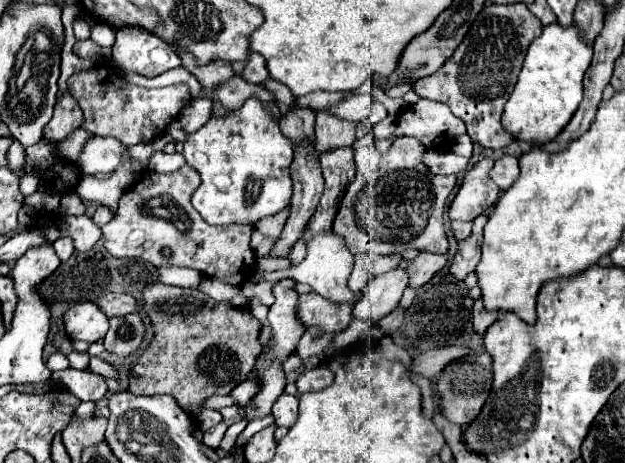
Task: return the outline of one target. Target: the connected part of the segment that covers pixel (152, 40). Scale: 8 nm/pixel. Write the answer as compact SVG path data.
M138 27L116 29L112 57L124 69L132 69L144 77L158 77L164 71L182 65L178 53L168 43Z

